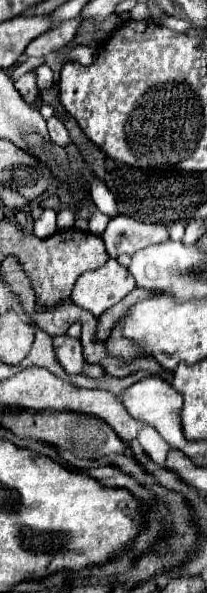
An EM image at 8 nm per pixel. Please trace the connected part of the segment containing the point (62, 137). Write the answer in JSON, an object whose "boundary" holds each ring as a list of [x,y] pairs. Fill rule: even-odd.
{"boundary":[[[51,117],[51,119],[47,121],[47,127],[49,127],[49,135],[51,135],[51,141],[53,141],[53,143],[57,143],[59,147],[69,147],[69,145],[73,145],[73,141],[71,141],[65,125],[63,125],[57,117]]]}

